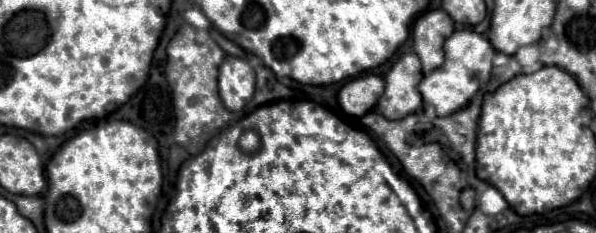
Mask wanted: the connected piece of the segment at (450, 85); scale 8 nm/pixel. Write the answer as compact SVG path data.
M459 30L445 40L445 62L431 74L425 74L421 80L421 96L423 102L435 108L437 116L449 116L463 108L471 96L481 88L483 82L489 80L493 68L495 50L489 46L489 40L473 30Z

